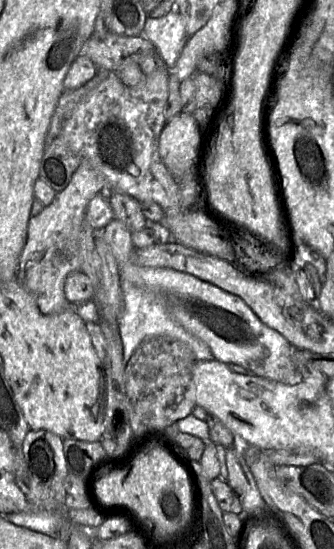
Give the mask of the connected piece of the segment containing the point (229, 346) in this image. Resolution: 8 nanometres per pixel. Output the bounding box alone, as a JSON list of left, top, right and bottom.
[97,218,303,385]

